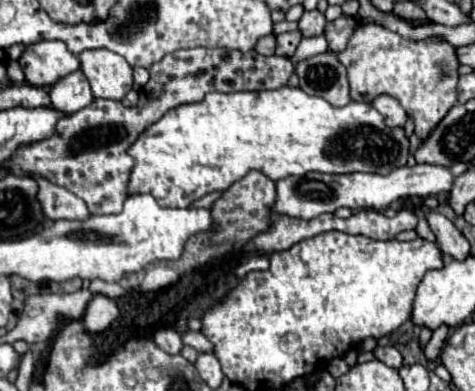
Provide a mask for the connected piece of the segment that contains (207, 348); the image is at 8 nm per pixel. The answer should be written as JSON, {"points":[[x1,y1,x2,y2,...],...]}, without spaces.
{"points":[[188,332,188,334,184,334,184,336,182,336,182,340,184,340,184,344,188,344,188,346,196,348,198,352,206,352,206,354,214,352,212,342,210,342,202,332]]}

